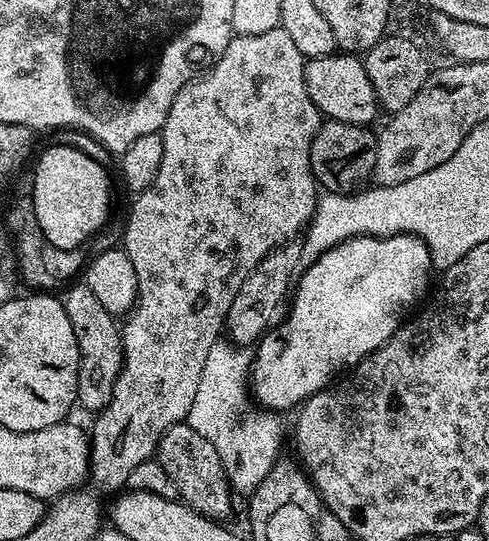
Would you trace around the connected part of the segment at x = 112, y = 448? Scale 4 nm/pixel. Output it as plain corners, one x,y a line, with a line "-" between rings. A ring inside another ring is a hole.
277,25
274,28
268,29
264,33
256,33
255,36
246,36
235,34
231,38
230,43
224,49
224,53
220,56
214,64
210,67
209,71
198,76
197,79
193,79
188,85
184,85
184,89
180,89
180,93
176,93
176,101
172,101
172,109
168,109
168,117
164,121
162,130
160,132
162,137
162,144
164,145
164,157
160,157
160,169
156,173
156,177
152,181
152,185
148,185
143,191
137,192
133,196
134,204
130,207
130,216
126,219
126,232
122,235
121,246
124,248
128,261
132,261
132,269
136,273
138,278
138,298
136,300
136,306
133,311
129,312
125,316
124,322
121,324
120,330
122,332
122,372
118,375
116,385
112,389
112,397
110,398
110,404
106,406
102,411
97,412
93,416
94,419
94,435
89,436
90,440
90,470
89,474
94,475
94,479
103,487
106,491
114,491
118,493
126,487
128,477
132,473
132,469
136,469
136,465
144,465
144,461
155,458
158,450
158,442
164,437
164,433
168,429
172,429
172,425
183,422
185,420
188,409
192,409
192,401
196,398
196,389
200,389
200,377
204,373
204,361
208,361
208,353
212,349
212,345
219,342
220,336
223,334
226,326
226,314
228,309
232,309
232,301
236,301
236,293
240,293
240,285
244,285
244,281
252,273
252,269
256,269
256,265
263,259
269,251
274,251
276,248
289,244
290,239
294,234
301,232
303,228
310,222
310,218
314,216
314,210
318,204
318,197
320,194
320,184
315,179
312,169
310,168
310,150
312,149
312,141
316,137
318,128
320,126
320,112
318,107
312,101
312,97
308,93
308,85
306,84
306,59
300,53
300,49
296,49
296,44
292,41
292,37
288,37
288,33
284,33
282,26

